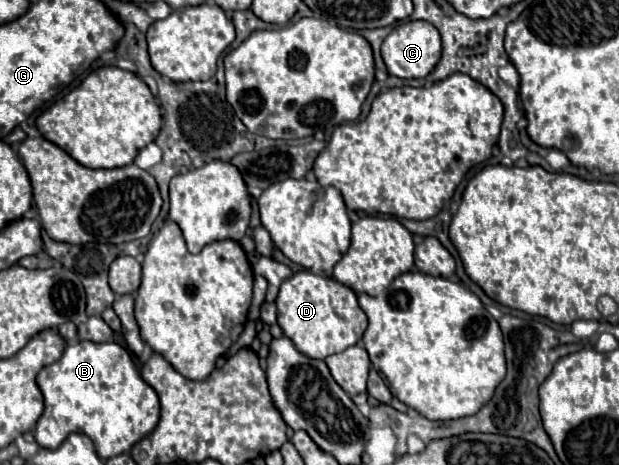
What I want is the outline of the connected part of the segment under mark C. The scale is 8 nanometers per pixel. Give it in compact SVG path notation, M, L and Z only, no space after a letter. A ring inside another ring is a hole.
M409 20L391 30L383 40L381 56L387 66L387 72L399 78L425 78L441 58L441 36L433 24L425 20Z

